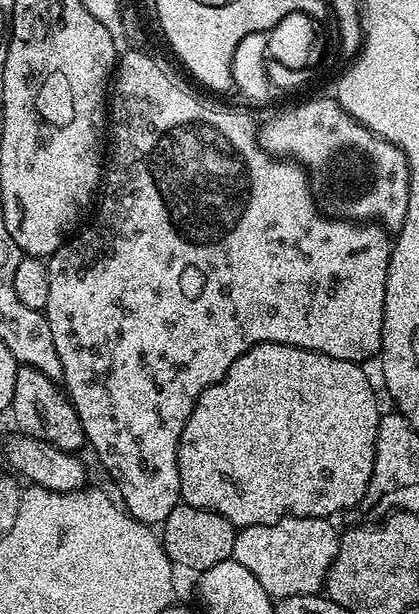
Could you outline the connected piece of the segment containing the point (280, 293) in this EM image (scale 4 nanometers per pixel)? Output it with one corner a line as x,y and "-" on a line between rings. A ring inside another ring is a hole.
128,49
118,56
113,72
113,90
109,95
109,166
101,179
99,208
97,203
95,220
87,228
84,226
78,233
72,234
46,260
49,301
45,314
49,329
53,329
57,357
61,357
61,383
67,398
75,406
83,426
84,440
95,450
100,465
119,486
118,498
125,504
127,514
139,523
162,525
181,502
177,449
185,421
197,397
201,397
209,385
221,381
237,357
259,343
280,343
320,351
329,357
360,365
382,352
383,302
393,239
375,221
355,222
338,217
326,219
319,215
315,199
311,196
313,187
308,172
294,162
280,161
268,155
259,146
257,127
251,124
249,116
230,111
227,107
210,107
202,103
181,84
174,83
146,53
143,49

